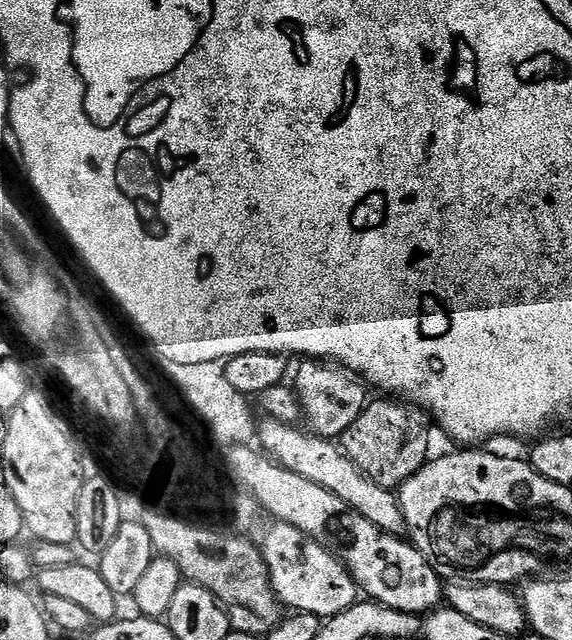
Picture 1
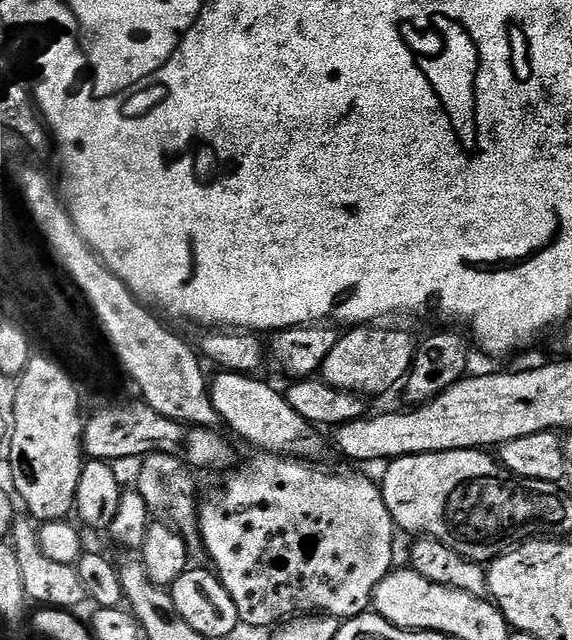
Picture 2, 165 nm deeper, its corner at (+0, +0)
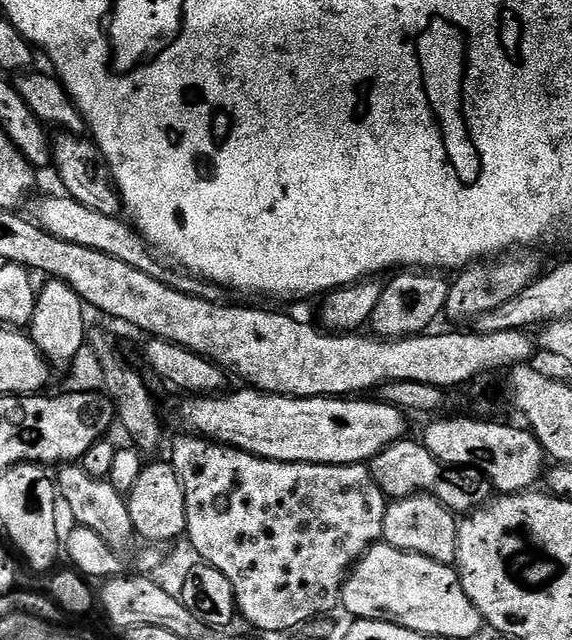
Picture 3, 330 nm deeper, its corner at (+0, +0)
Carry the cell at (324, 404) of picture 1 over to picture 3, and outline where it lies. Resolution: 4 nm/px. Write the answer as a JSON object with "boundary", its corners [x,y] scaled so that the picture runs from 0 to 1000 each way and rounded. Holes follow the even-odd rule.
{"boundary":[[[699,422],[691,427],[673,442],[668,453],[668,467],[663,469],[661,478],[654,483],[654,491],[647,502],[647,513],[659,527],[696,531],[701,525],[731,525],[750,517],[748,513],[762,498],[771,498],[780,466],[783,464],[785,433],[771,428],[762,422]]]}

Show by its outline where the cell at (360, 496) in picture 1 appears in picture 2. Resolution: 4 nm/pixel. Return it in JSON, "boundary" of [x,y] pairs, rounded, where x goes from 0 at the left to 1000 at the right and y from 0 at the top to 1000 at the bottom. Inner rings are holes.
{"boundary":[[[383,580],[367,594],[367,617],[371,633],[379,652],[393,663],[413,681],[421,681],[434,694],[442,694],[442,702],[488,709],[505,716],[545,716],[559,706],[559,681],[551,667],[538,661],[535,653],[528,653],[519,644],[503,633],[502,617],[493,616],[483,606],[474,606],[456,589],[448,584],[430,581],[395,581]]]}

